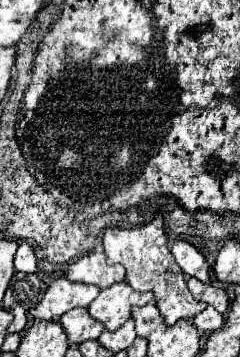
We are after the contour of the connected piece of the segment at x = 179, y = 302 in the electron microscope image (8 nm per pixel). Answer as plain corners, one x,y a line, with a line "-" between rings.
162,215
154,217
150,223
146,223
142,227
106,229
102,245
104,245
104,255
106,255
108,265
120,263
126,267
126,283
134,291
152,291
154,293
156,307
160,309
160,315
166,319
166,325
174,325
180,319
190,321
206,309
204,303
192,299
192,293
186,287
184,273
180,271
178,263
174,261
174,257
168,249

